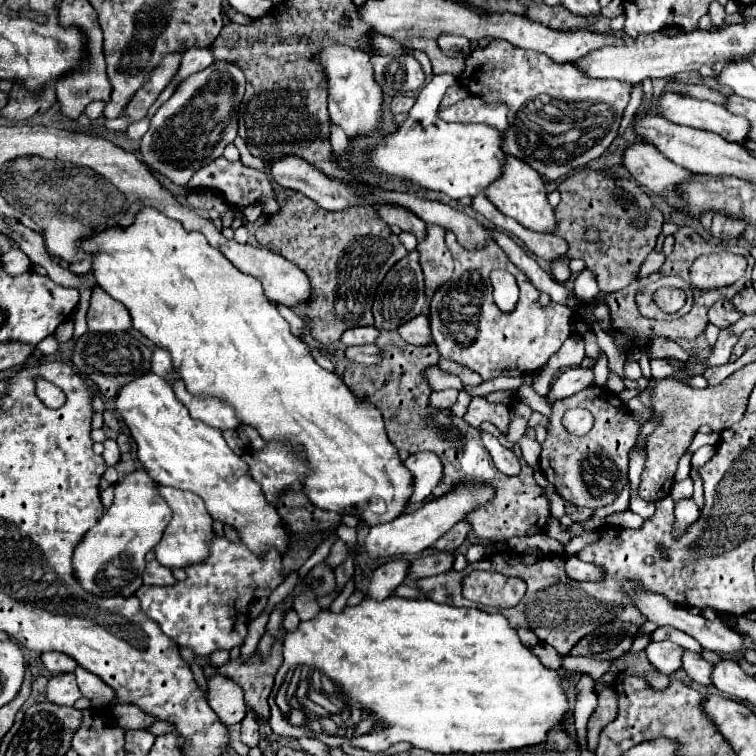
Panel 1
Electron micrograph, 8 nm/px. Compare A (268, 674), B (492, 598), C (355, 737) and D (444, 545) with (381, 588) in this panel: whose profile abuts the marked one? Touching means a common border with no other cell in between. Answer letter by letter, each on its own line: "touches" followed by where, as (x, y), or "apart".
A: apart
B: apart
C: touches (379, 600)
D: apart

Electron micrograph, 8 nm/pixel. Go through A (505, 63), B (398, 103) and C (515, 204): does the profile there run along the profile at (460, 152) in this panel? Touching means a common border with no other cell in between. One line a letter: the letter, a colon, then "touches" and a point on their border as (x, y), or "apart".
A: touches (502, 142)
B: touches (414, 103)
C: touches (500, 176)

